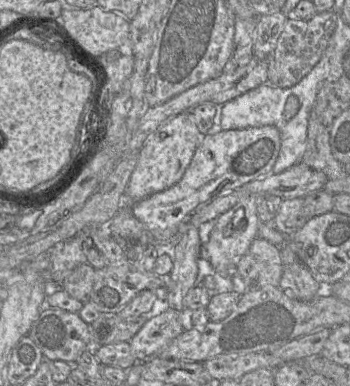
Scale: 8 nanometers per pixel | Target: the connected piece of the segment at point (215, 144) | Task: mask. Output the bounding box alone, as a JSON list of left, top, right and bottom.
[132,125,280,231]

